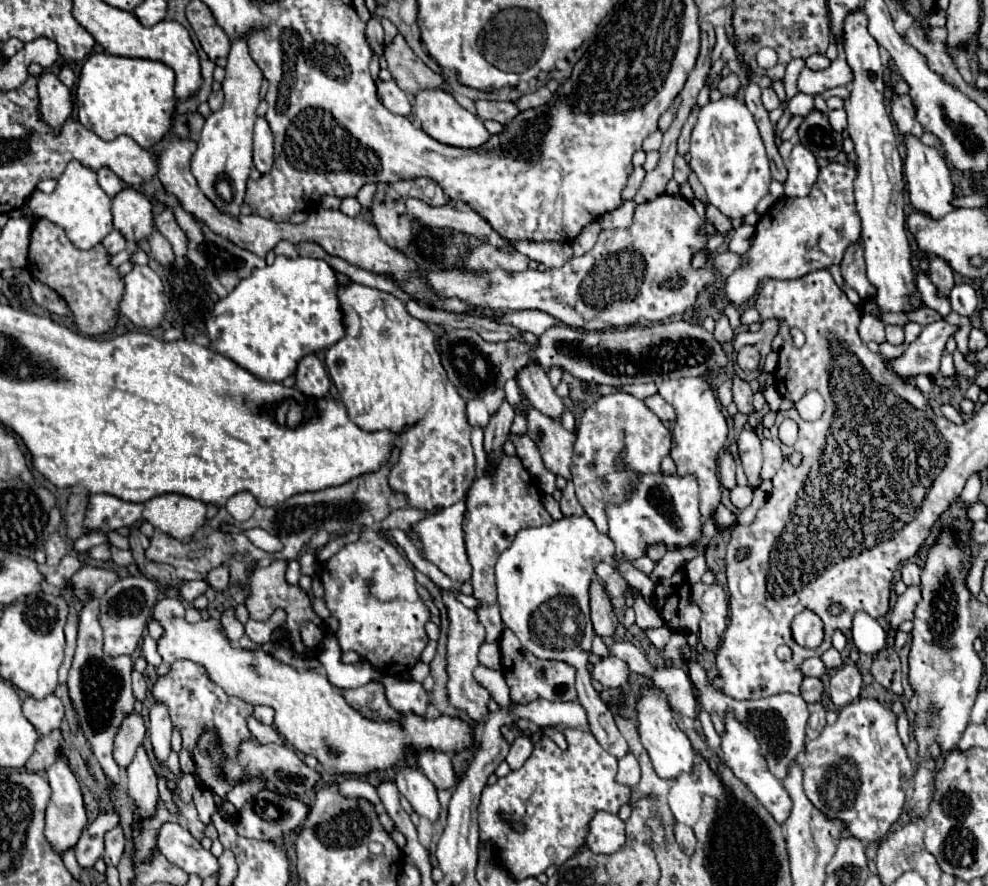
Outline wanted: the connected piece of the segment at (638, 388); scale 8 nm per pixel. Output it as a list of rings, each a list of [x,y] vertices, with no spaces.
[[[629,384],[629,386],[619,386],[619,390],[625,390],[629,394],[633,394],[639,400],[645,400],[651,394],[657,394],[657,386],[655,384]]]

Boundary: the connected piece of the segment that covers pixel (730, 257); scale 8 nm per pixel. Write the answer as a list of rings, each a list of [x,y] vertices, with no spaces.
[[[717,252],[713,254],[711,258],[711,266],[717,274],[721,274],[723,278],[729,276],[735,268],[739,268],[739,254],[733,254],[733,252]]]

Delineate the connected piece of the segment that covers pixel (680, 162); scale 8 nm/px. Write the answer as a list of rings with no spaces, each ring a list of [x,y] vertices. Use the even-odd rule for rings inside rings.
[[[677,156],[677,158],[675,158],[675,180],[677,180],[679,184],[685,184],[685,182],[689,180],[689,174],[691,174],[689,164],[687,164],[681,156]]]

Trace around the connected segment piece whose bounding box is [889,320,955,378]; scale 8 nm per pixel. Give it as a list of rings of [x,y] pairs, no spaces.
[[[945,320],[925,326],[919,338],[913,340],[901,356],[889,360],[889,368],[901,378],[937,374],[941,352],[945,350],[945,342],[949,336],[953,336],[953,332],[955,328],[949,326]]]

